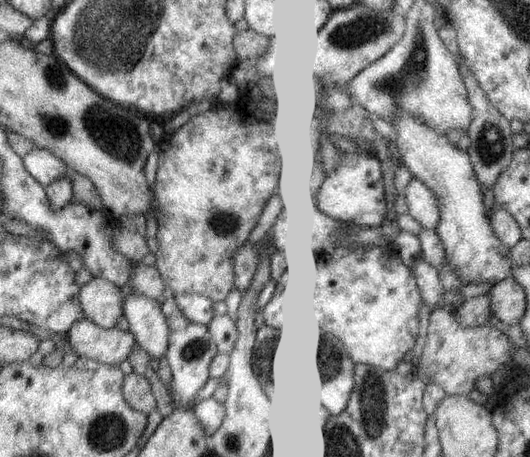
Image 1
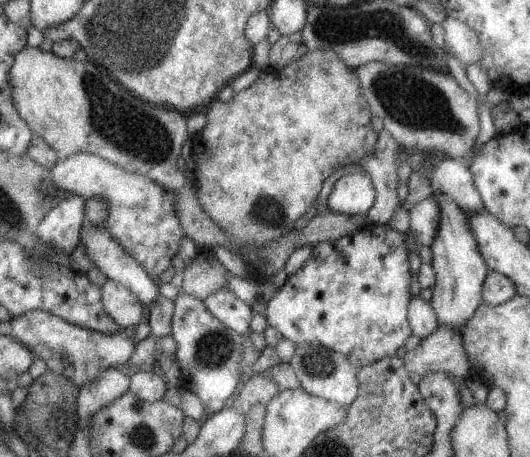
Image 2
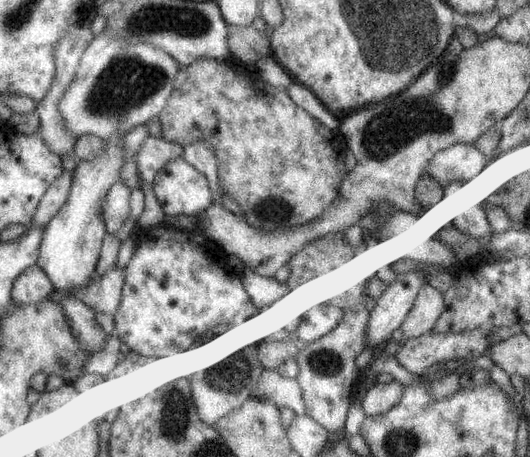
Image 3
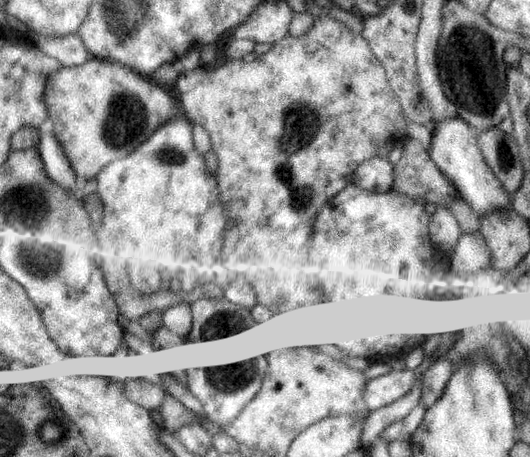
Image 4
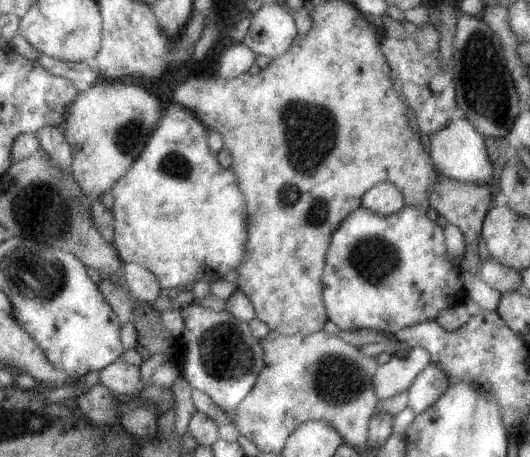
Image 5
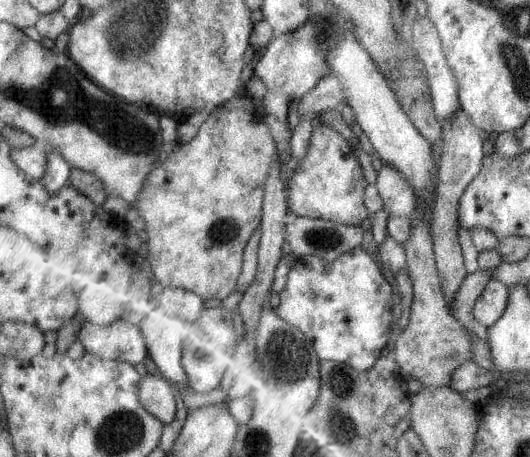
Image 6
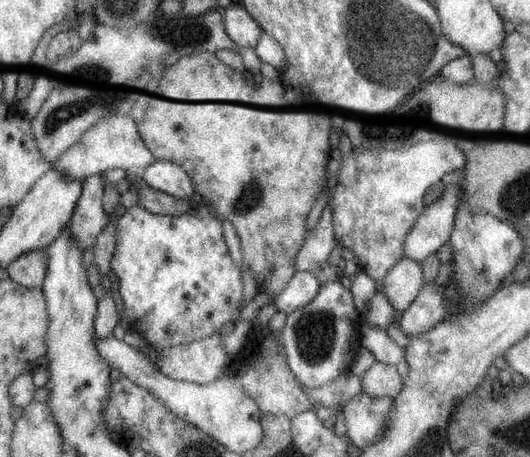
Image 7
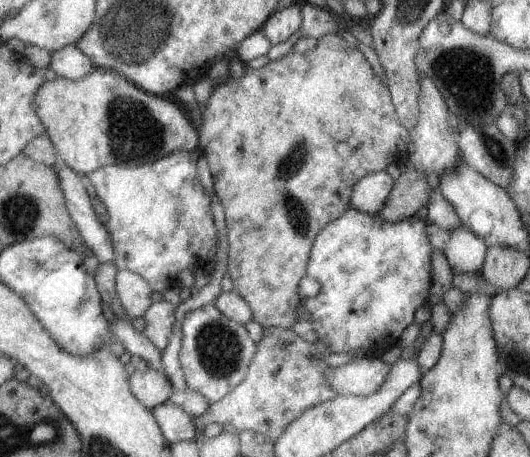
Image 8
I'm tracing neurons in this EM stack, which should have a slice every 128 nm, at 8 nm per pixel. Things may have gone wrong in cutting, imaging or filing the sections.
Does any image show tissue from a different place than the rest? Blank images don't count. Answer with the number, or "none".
none

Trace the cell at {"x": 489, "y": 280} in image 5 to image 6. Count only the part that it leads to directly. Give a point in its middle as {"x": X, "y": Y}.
{"x": 398, "y": 198}

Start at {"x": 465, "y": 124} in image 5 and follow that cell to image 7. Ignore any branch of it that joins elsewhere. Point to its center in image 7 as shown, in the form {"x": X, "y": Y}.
{"x": 45, "y": 209}

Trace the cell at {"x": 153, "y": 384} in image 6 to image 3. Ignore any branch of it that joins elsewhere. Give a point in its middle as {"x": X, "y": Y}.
{"x": 380, "y": 397}

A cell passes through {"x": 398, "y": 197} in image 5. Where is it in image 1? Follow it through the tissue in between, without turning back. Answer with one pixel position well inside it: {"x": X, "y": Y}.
{"x": 352, "y": 194}

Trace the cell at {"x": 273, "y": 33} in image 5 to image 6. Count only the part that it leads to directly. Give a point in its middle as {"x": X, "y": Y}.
{"x": 285, "y": 8}

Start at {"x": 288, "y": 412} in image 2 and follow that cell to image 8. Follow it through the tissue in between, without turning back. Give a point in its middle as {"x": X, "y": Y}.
{"x": 318, "y": 431}

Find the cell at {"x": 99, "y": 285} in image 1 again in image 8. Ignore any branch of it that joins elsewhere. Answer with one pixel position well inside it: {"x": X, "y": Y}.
{"x": 136, "y": 295}

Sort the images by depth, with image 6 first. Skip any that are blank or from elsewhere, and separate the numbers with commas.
6, 1, 3, 2, 7, 8, 4, 5

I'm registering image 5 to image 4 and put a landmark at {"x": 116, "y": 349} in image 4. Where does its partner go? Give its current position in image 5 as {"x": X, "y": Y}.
{"x": 111, "y": 357}

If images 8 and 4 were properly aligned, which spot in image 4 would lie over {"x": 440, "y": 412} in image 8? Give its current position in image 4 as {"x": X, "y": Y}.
{"x": 446, "y": 424}

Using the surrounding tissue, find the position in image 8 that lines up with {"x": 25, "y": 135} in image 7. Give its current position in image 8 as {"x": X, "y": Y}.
{"x": 507, "y": 152}

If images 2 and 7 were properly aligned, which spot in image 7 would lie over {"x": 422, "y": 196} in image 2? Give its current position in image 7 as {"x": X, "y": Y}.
{"x": 109, "y": 182}

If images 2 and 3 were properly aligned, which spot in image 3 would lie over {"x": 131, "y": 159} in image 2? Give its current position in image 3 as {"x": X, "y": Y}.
{"x": 395, "y": 154}

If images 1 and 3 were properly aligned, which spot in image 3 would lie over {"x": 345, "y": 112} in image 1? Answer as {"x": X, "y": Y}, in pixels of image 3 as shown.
{"x": 195, "y": 104}

